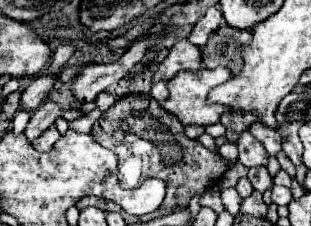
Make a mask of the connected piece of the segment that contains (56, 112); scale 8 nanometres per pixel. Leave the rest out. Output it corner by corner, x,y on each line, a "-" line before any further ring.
46,100
38,106
38,110
32,114
30,122
28,122
28,128
26,128
26,138
28,140
34,140
38,138
42,132
46,132
58,118
64,118
68,122
80,118
82,112
80,110
62,110
58,104
54,104
52,100

